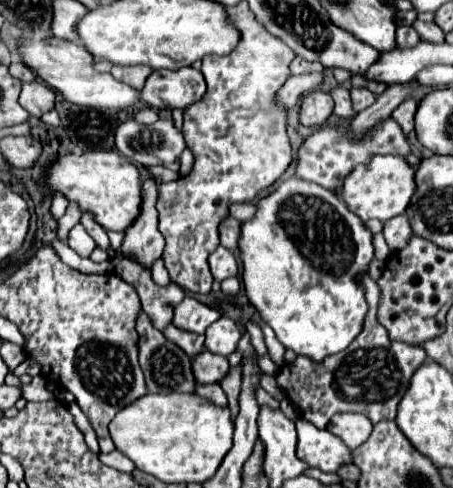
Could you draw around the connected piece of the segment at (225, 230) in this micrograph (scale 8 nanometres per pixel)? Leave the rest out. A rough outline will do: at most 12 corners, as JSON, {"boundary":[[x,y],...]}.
{"boundary":[[232,216],[220,222],[220,244],[238,250],[240,222]]}

